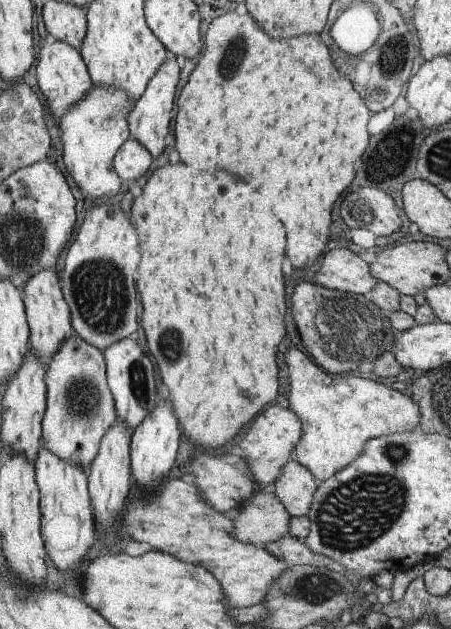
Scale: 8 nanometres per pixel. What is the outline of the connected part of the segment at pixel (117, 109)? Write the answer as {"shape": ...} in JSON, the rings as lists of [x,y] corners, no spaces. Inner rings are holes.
{"shape":[[[91,89],[58,120],[62,131],[62,162],[78,192],[86,199],[108,198],[122,188],[121,178],[114,172],[113,158],[120,145],[129,137],[127,114],[134,101],[117,89]]]}

